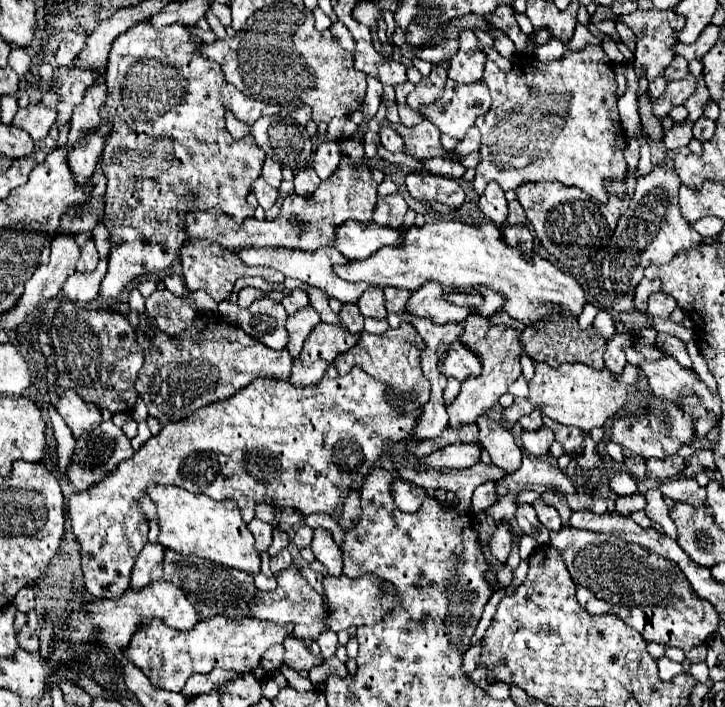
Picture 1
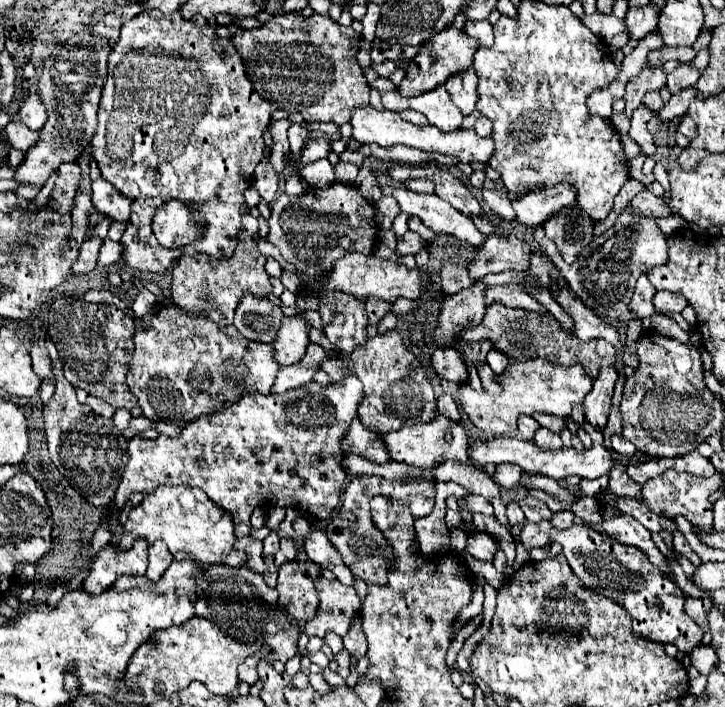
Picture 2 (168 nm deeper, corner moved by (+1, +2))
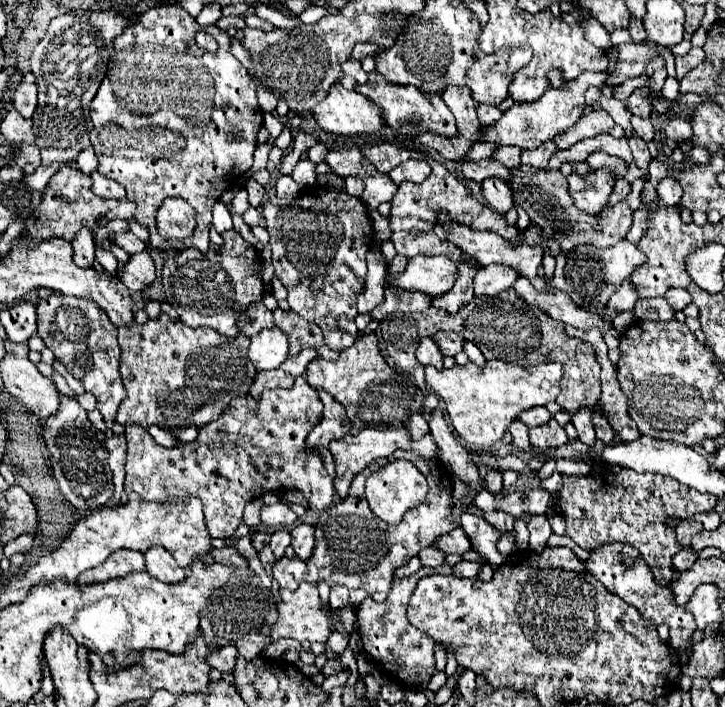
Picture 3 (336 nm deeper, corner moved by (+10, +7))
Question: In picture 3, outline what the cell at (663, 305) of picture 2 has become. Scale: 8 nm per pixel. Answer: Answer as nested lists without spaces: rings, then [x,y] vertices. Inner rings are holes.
[[[668,289],[664,297],[666,297],[666,301],[670,303],[670,307],[674,311],[682,311],[688,303],[692,303],[692,299],[690,299],[686,289]]]

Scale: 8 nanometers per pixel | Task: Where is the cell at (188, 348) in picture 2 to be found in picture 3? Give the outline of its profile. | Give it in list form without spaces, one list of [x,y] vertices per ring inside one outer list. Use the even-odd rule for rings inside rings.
[[[166,313],[148,319],[144,325],[118,327],[118,343],[122,349],[120,375],[128,393],[116,415],[122,425],[142,421],[168,429],[212,423],[222,415],[224,401],[248,393],[258,373],[246,355],[248,337],[226,337],[208,327],[190,329]]]

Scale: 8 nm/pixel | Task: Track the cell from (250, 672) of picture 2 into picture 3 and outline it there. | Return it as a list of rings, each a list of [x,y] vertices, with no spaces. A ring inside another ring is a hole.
[[[220,647],[218,655],[214,655],[214,659],[210,659],[210,665],[212,669],[218,669],[222,673],[234,673],[234,667],[236,667],[236,657],[238,657],[238,651],[234,647]]]

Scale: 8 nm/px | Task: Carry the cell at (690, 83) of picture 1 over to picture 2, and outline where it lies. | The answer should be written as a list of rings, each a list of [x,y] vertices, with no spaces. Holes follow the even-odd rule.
[[[685,62],[667,76],[667,88],[671,90],[671,94],[677,94],[685,88],[691,88],[699,80],[699,76],[699,70],[691,62]]]

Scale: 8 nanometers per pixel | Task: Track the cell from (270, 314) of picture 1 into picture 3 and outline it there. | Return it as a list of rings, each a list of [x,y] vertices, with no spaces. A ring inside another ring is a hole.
[[[252,303],[250,307],[238,313],[238,331],[244,333],[246,337],[252,337],[258,331],[270,329],[270,327],[274,327],[272,311],[266,309],[264,303]]]

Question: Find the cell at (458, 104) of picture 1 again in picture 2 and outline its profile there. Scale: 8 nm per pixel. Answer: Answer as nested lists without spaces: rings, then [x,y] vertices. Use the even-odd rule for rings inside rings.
[[[439,86],[431,92],[425,92],[423,96],[415,96],[415,98],[403,98],[395,90],[383,92],[381,102],[387,110],[421,112],[427,116],[431,126],[437,126],[441,132],[453,132],[453,130],[461,128],[461,122],[463,122],[463,114],[451,102],[451,96],[443,86]]]

